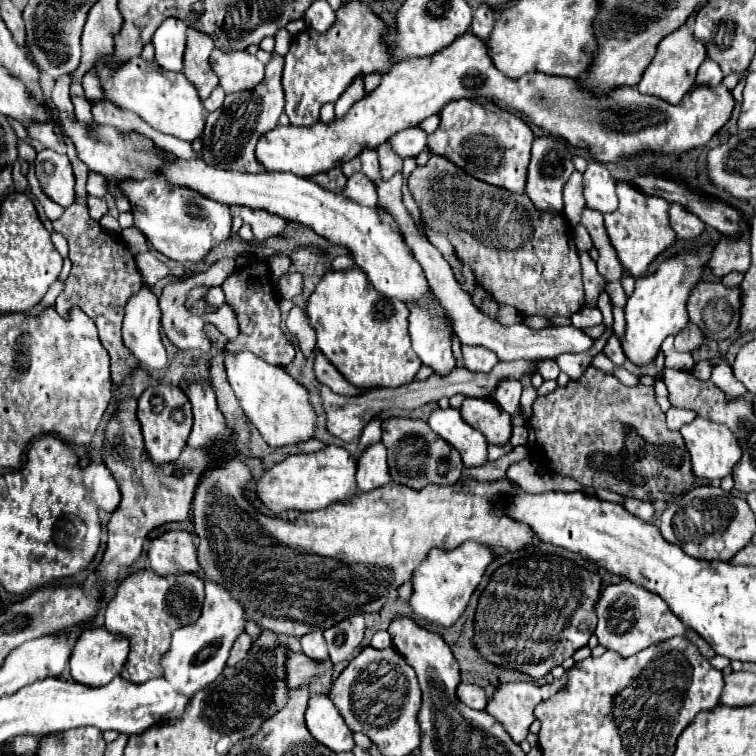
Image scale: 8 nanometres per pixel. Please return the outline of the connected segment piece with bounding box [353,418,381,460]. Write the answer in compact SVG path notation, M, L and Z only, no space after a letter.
M375 418L375 420L371 420L371 422L365 426L363 436L359 438L359 448L357 448L357 452L353 454L353 458L357 460L365 448L369 448L369 446L377 444L379 440L381 440L381 420L377 420L377 418Z

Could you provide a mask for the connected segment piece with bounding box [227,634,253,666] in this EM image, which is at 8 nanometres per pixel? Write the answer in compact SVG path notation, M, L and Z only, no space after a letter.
M241 634L241 636L235 640L235 646L231 648L231 656L229 656L229 662L227 662L227 664L229 664L229 666L239 664L239 662L249 654L251 644L253 644L251 636L249 636L249 634Z

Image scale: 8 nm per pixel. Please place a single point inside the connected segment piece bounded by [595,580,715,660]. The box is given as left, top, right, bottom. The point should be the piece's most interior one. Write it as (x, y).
(631, 618)

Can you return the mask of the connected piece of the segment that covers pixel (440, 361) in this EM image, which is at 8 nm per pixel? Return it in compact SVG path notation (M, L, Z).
M409 306L409 334L413 342L413 350L423 362L429 366L433 374L447 376L455 368L455 358L451 352L449 340L449 322L439 322L439 318L431 318L423 306Z

